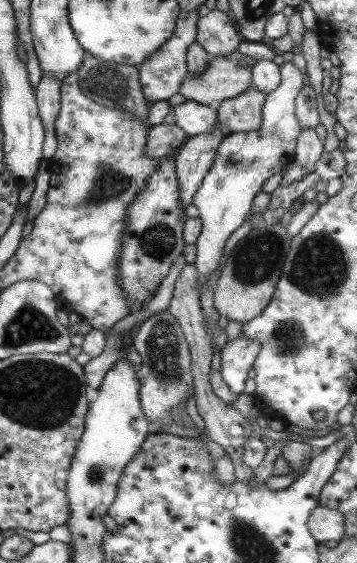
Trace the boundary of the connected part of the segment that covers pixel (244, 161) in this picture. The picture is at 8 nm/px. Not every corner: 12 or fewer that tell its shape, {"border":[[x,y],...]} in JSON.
{"border":[[299,64],[279,66],[257,131],[229,133],[191,205],[196,290],[253,198],[294,161]]}

